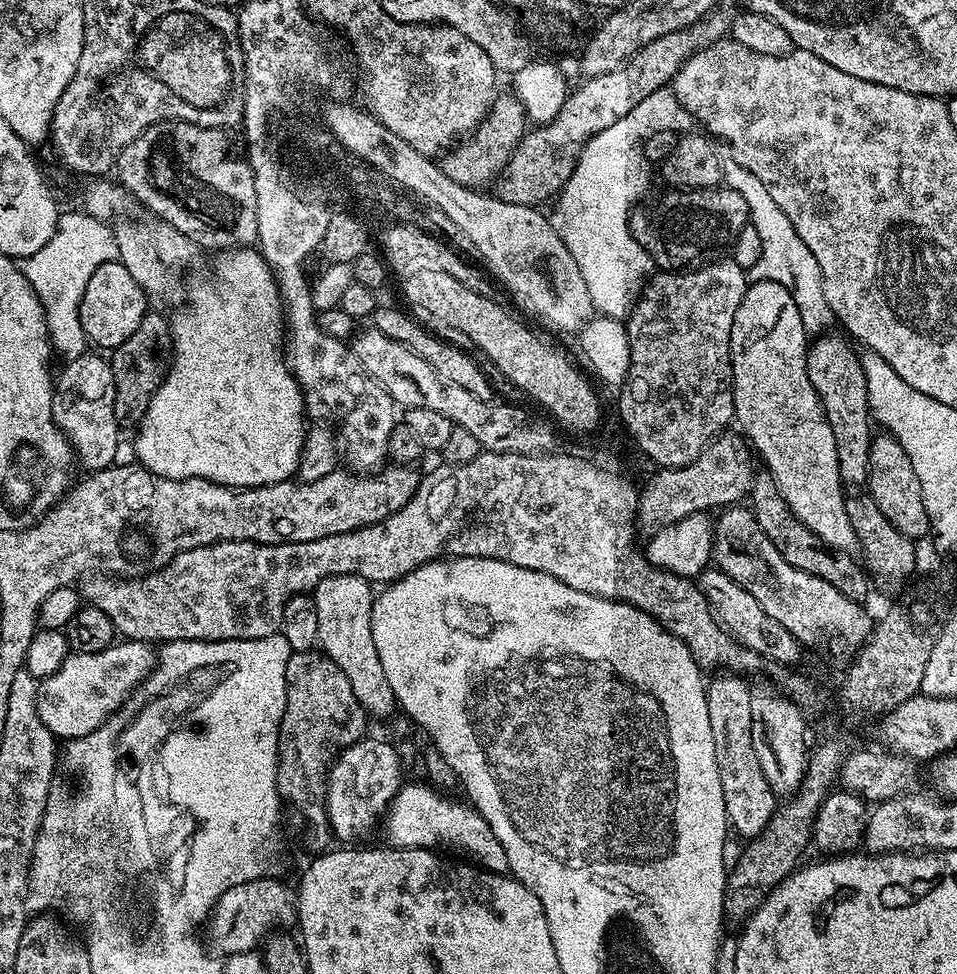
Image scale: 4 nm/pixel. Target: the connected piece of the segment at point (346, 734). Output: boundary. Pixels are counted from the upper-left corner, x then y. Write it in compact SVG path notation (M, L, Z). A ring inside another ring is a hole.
M319 650L292 653L286 663L284 697L286 706L280 723L280 752L276 756L276 788L280 791L281 801L285 805L293 804L300 811L300 816L308 827L304 844L312 854L319 854L329 847L328 840L330 841L328 809L324 806L324 795L328 792L328 769L342 749L349 748L355 740L365 739L366 714L358 698L354 698L354 690L350 690L350 682L346 679L346 674L342 674L342 670L334 666L330 657Z

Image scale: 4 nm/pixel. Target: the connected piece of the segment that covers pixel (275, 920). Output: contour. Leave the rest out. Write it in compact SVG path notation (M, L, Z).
M273 877L239 883L226 890L220 895L206 924L206 931L208 930L208 936L212 939L211 953L221 958L237 956L255 949L256 944L259 941L260 944L272 931L286 930L290 925L293 927L298 920L297 899L293 889L291 891Z

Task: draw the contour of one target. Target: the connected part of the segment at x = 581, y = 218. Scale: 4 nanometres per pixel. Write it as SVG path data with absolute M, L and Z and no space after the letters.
M661 90L650 94L650 98L642 98L642 102L638 102L638 106L634 106L634 110L626 114L626 118L618 118L618 122L614 122L609 129L602 130L586 142L577 158L575 172L555 197L556 213L551 213L550 216L552 228L562 238L566 250L570 250L574 262L578 262L578 270L582 270L582 278L586 278L586 290L590 290L593 309L601 317L623 321L632 311L642 285L654 272L650 254L646 254L646 250L638 246L628 226L628 215L645 199L644 191L648 188L650 163L645 158L641 145L659 131L670 130L684 134L693 124L694 117L681 106L671 91Z

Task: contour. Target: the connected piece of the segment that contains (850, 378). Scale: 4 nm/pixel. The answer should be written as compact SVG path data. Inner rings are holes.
M817 335L809 343L806 370L810 386L814 386L816 397L826 414L826 422L830 422L830 430L836 439L840 479L848 486L863 485L868 479L870 446L874 435L874 421L868 411L868 379L862 370L857 349L852 349L843 340L843 335L828 335Z

